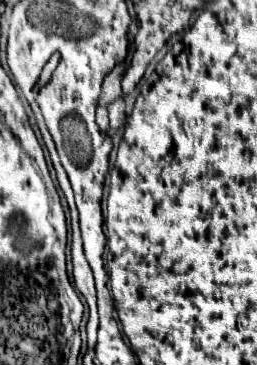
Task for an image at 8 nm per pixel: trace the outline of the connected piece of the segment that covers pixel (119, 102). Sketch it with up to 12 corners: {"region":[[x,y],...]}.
{"region":[[118,97],[109,106],[109,128],[117,130],[125,122],[125,102]]}

